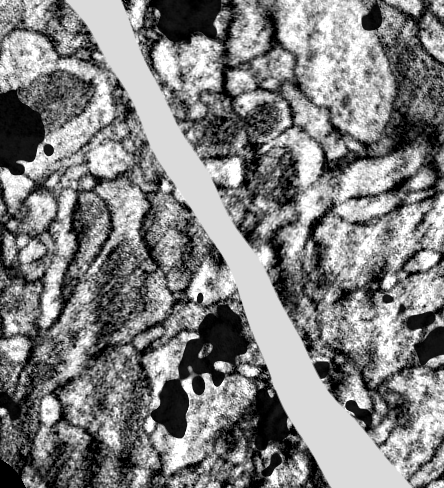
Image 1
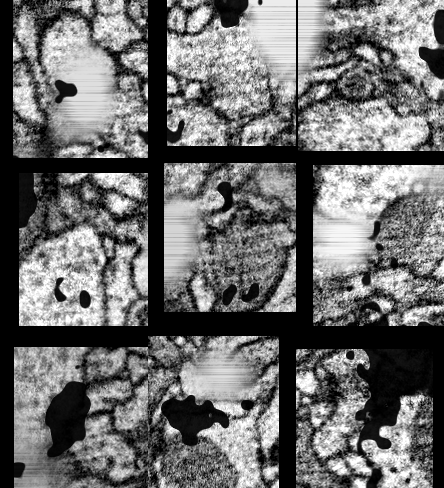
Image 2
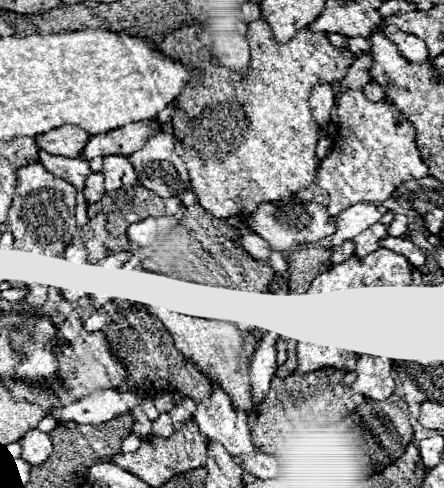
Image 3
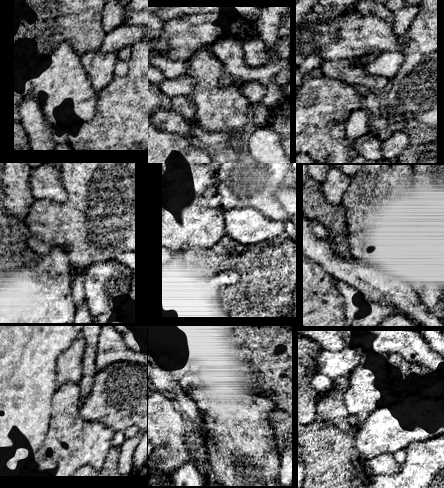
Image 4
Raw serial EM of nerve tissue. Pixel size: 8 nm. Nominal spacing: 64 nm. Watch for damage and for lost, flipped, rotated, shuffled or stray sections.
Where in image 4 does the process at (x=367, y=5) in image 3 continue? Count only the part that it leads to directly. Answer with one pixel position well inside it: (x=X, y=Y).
(x=100, y=67)

